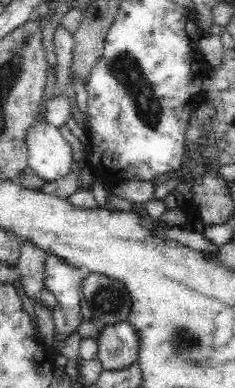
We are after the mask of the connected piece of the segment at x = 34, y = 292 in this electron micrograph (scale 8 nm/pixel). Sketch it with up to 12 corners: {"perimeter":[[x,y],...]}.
{"perimeter":[[20,244],[17,271],[23,291],[39,300],[49,253]]}

